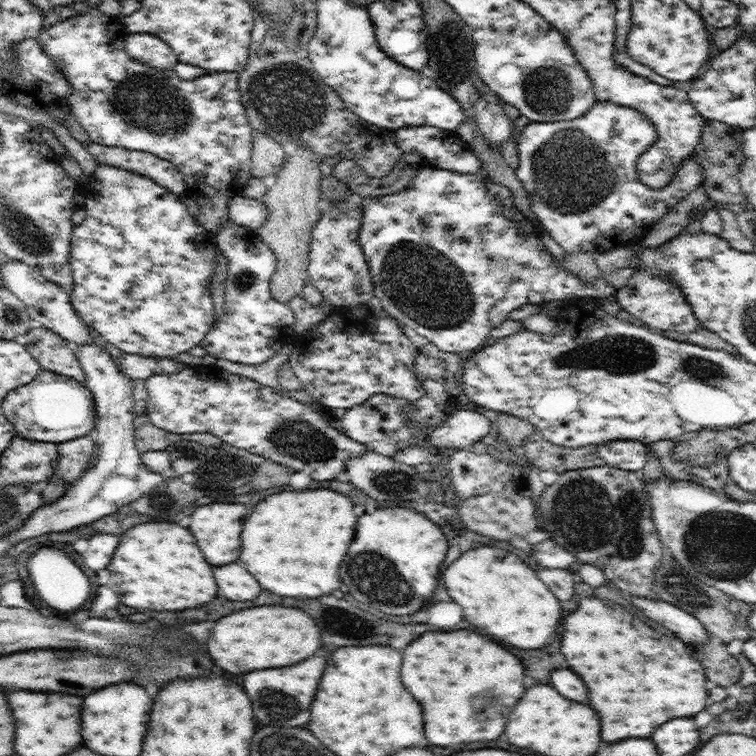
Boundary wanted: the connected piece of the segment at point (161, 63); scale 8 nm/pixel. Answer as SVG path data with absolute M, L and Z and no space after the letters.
M150 33L128 34L125 49L131 59L142 61L155 69L174 69L179 62L170 45Z

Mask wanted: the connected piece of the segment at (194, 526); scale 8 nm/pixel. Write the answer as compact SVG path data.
M224 502L206 504L196 508L196 512L190 518L192 518L192 524L188 528L198 538L198 546L210 564L214 566L230 564L240 556L240 532L242 532L244 520L248 518L244 504L224 504Z

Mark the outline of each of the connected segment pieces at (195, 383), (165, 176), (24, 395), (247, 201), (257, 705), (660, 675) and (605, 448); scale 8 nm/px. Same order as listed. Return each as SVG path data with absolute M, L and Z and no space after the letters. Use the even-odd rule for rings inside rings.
M202 365L188 366L180 372L155 374L146 379L146 415L154 426L176 434L209 432L224 442L239 449L270 459L290 470L305 472L314 480L332 480L336 474L345 471L349 458L361 455L365 444L352 440L342 430L333 427L318 411L295 398L278 393L275 389L245 376L228 374L218 366L206 368Z
M89 142L87 150L97 164L108 164L116 168L137 172L161 184L170 192L182 197L185 191L185 176L174 164L154 156L150 152L130 150L122 147Z
M42 370L32 382L7 392L1 407L17 434L28 440L63 443L91 434L95 428L93 394L85 383L55 372Z
M236 195L229 200L229 218L237 225L258 231L265 224L269 212L264 202Z
M316 654L310 660L288 668L268 668L258 672L246 672L242 678L242 686L252 700L254 716L262 726L302 726L310 720L310 708L314 694L318 690L322 672L326 666L326 658Z
M584 597L578 604L578 610L568 614L564 620L562 634L562 654L568 660L570 668L576 668L576 674L588 686L590 706L602 718L602 740L618 742L624 738L650 738L650 734L664 722L682 716L694 716L706 708L705 668L688 653L686 643L678 637L668 638L662 632L656 632L626 608L614 601L598 597Z
M607 440L597 446L599 457L608 466L640 474L649 460L650 446L639 440Z

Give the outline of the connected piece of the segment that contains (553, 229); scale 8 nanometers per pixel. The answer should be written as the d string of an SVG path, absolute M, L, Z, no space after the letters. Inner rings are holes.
M596 101L592 109L584 113L584 115L574 120L564 120L564 122L546 122L546 124L538 124L529 122L526 127L520 133L520 137L516 139L517 151L519 153L520 165L518 168L518 177L522 181L528 196L531 198L531 207L536 214L537 219L540 221L541 228L546 234L550 235L565 252L592 252L603 253L619 247L634 246L640 244L643 240L643 236L651 230L651 228L659 221L659 218L665 216L665 214L678 204L685 196L688 196L689 192L692 192L697 186L700 186L704 182L705 169L702 169L694 155L687 156L682 165L680 165L676 177L664 188L650 188L642 184L636 174L636 164L640 155L643 155L648 148L654 145L657 140L657 133L655 132L654 125L648 120L646 115L642 115L640 111L634 108L622 107L616 103L610 103L610 101Z

